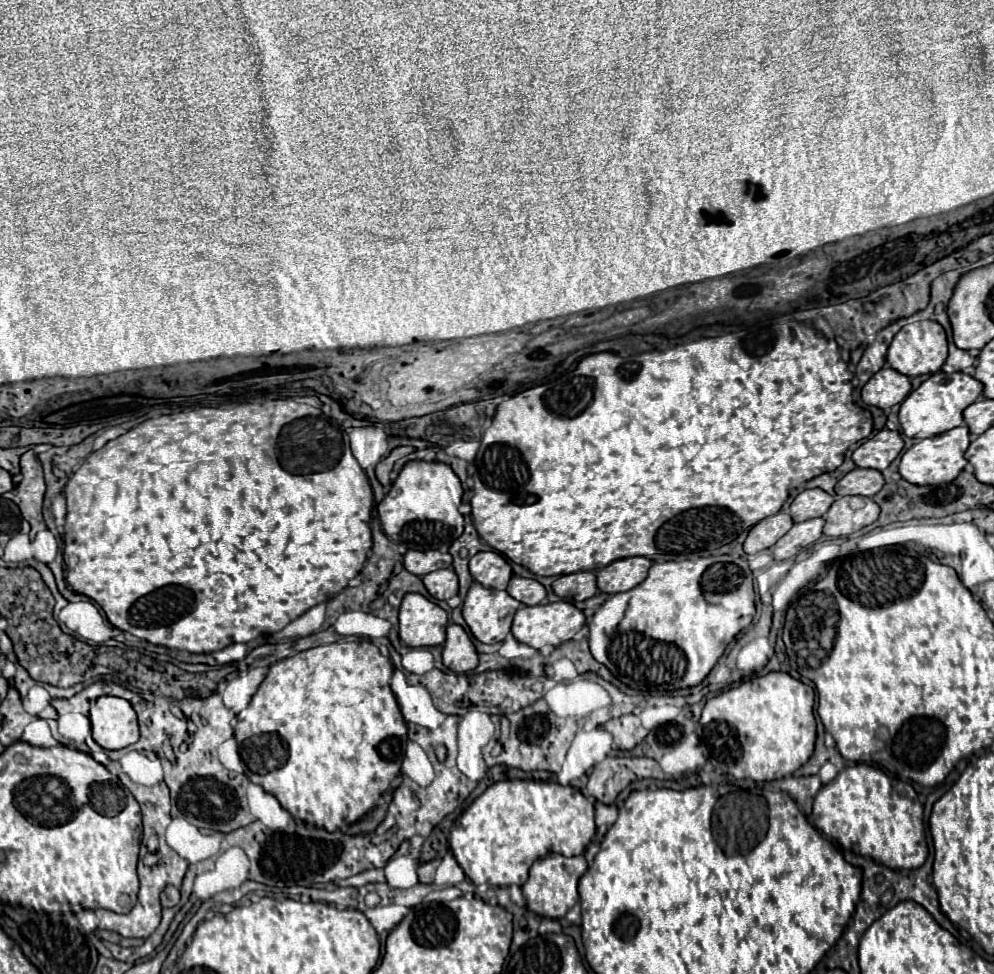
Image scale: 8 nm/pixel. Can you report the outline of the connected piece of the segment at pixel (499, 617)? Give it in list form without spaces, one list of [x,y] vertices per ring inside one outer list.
[[[475,582],[463,602],[463,618],[479,642],[495,644],[503,642],[509,634],[519,606],[521,604],[507,592],[491,590]]]

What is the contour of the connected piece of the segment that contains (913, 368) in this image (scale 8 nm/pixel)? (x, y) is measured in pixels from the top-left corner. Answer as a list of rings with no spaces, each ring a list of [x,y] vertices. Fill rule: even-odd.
[[[923,320],[923,322],[913,322],[913,324],[903,326],[895,334],[895,338],[889,346],[889,352],[887,352],[887,364],[893,370],[897,370],[909,378],[923,376],[923,374],[935,374],[941,370],[945,360],[947,360],[947,336],[945,336],[943,326],[933,320]]]

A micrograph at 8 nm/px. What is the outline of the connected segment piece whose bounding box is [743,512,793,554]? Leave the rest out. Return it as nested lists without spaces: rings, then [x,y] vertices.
[[[777,512],[775,516],[769,516],[765,520],[761,520],[759,524],[755,524],[749,530],[749,536],[743,544],[747,554],[757,554],[763,550],[769,550],[781,536],[785,536],[793,526],[793,520],[789,514],[785,512]]]

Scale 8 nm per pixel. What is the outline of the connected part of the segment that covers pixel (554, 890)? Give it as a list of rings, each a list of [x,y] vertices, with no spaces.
[[[549,854],[543,860],[537,860],[531,866],[529,880],[523,884],[523,896],[527,900],[527,908],[537,916],[543,914],[545,918],[563,918],[579,902],[577,882],[585,870],[587,870],[585,856],[567,858],[561,854]]]

